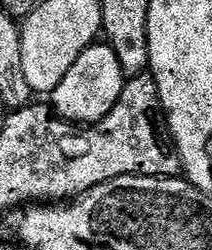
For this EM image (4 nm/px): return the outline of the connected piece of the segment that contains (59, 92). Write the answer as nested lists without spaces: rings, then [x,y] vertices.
[[[98,41],[83,53],[79,53],[79,61],[75,61],[67,77],[59,81],[59,85],[51,93],[52,110],[60,118],[78,125],[98,123],[103,117],[107,117],[107,113],[111,113],[123,93],[126,82],[127,77],[119,65],[119,57],[115,57],[115,49],[111,49],[108,42]]]

